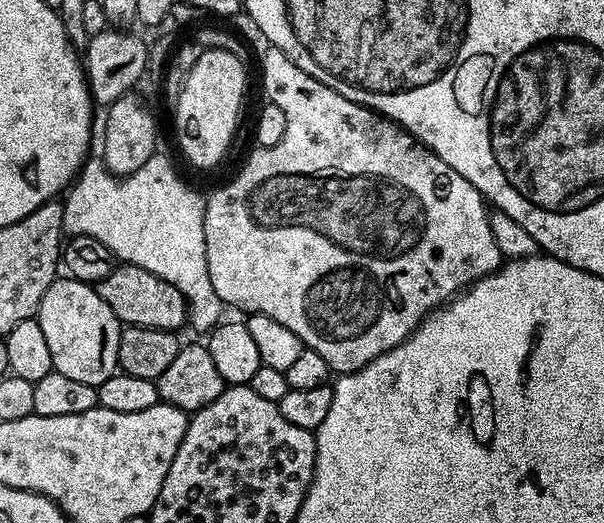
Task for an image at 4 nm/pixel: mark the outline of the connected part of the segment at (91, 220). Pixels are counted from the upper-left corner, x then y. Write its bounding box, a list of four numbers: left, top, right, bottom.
[63,153,226,333]

